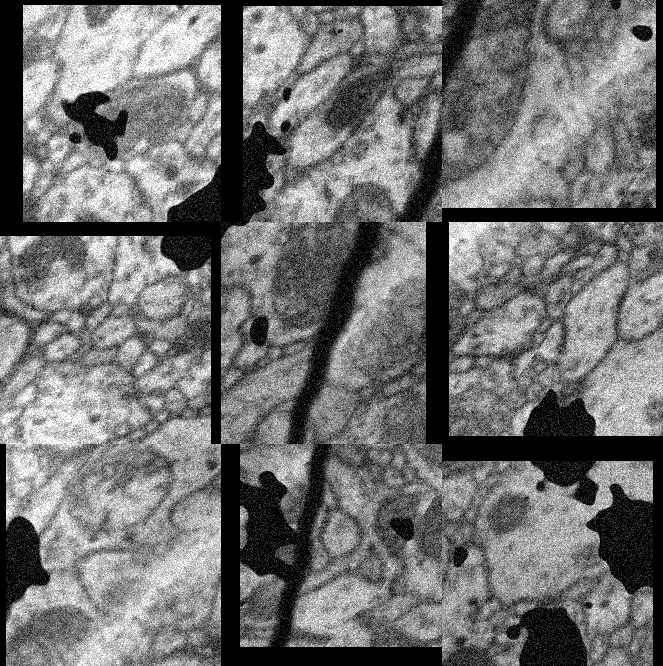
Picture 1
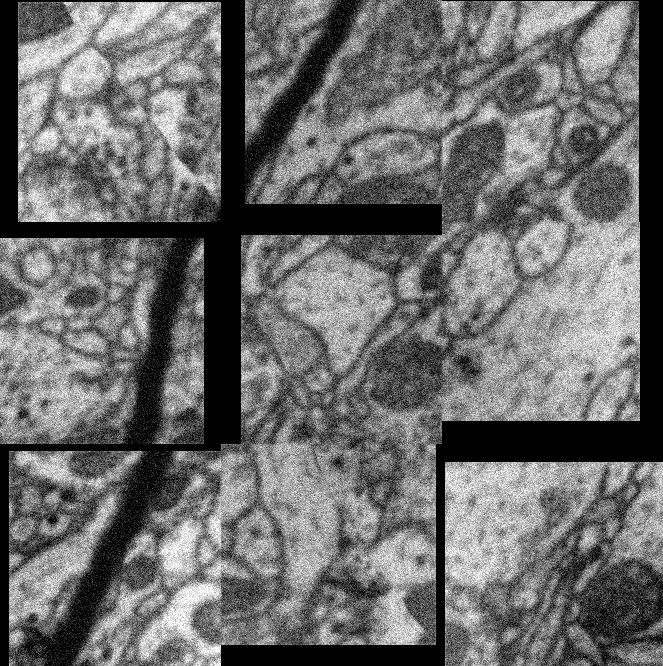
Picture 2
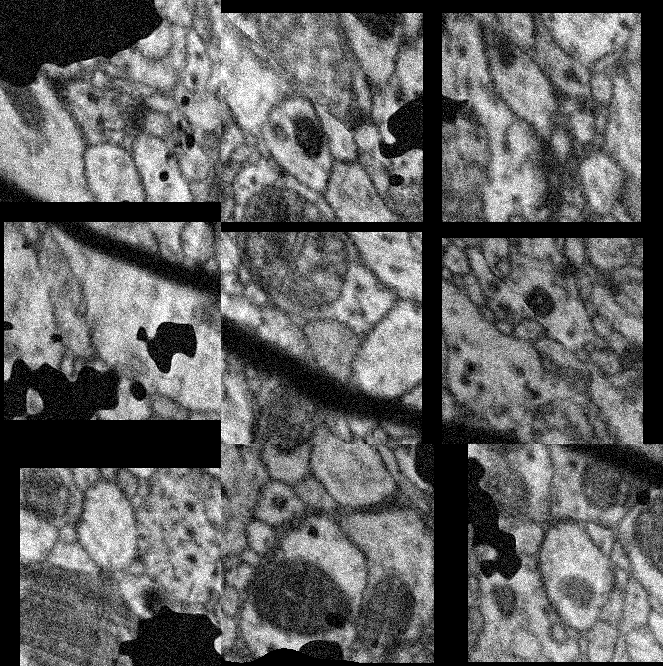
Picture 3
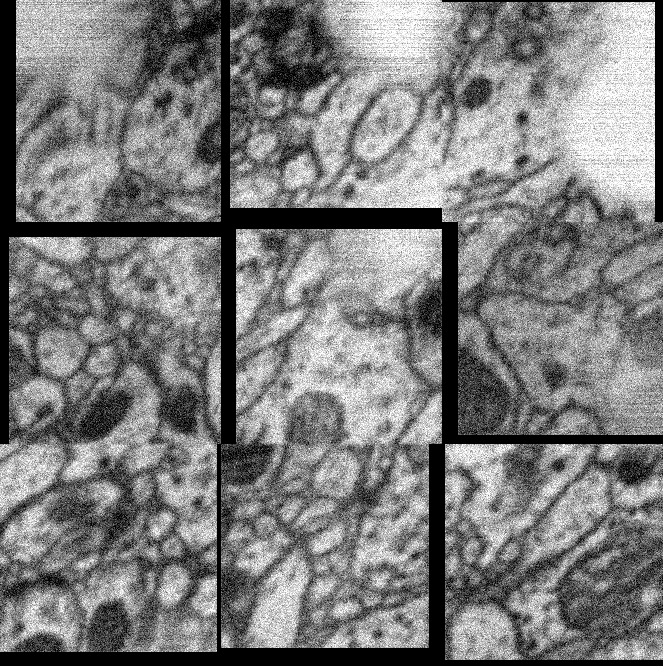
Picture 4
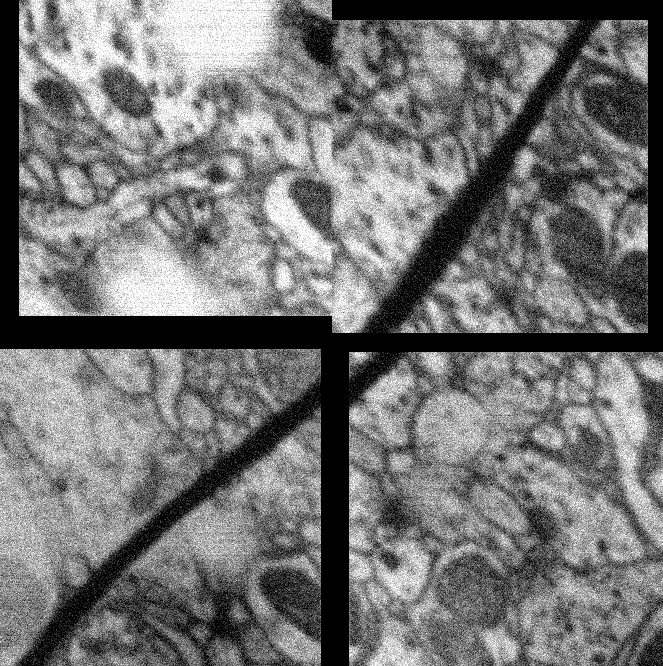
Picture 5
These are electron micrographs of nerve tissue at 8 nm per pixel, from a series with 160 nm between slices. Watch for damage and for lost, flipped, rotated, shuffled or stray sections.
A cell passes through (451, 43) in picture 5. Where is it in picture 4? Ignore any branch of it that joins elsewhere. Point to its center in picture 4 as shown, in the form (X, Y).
(312, 272)

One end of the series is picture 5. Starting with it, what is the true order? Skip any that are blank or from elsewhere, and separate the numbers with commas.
5, 4, 3, 1, 2

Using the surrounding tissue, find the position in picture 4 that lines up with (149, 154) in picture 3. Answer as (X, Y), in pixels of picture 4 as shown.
(363, 96)

